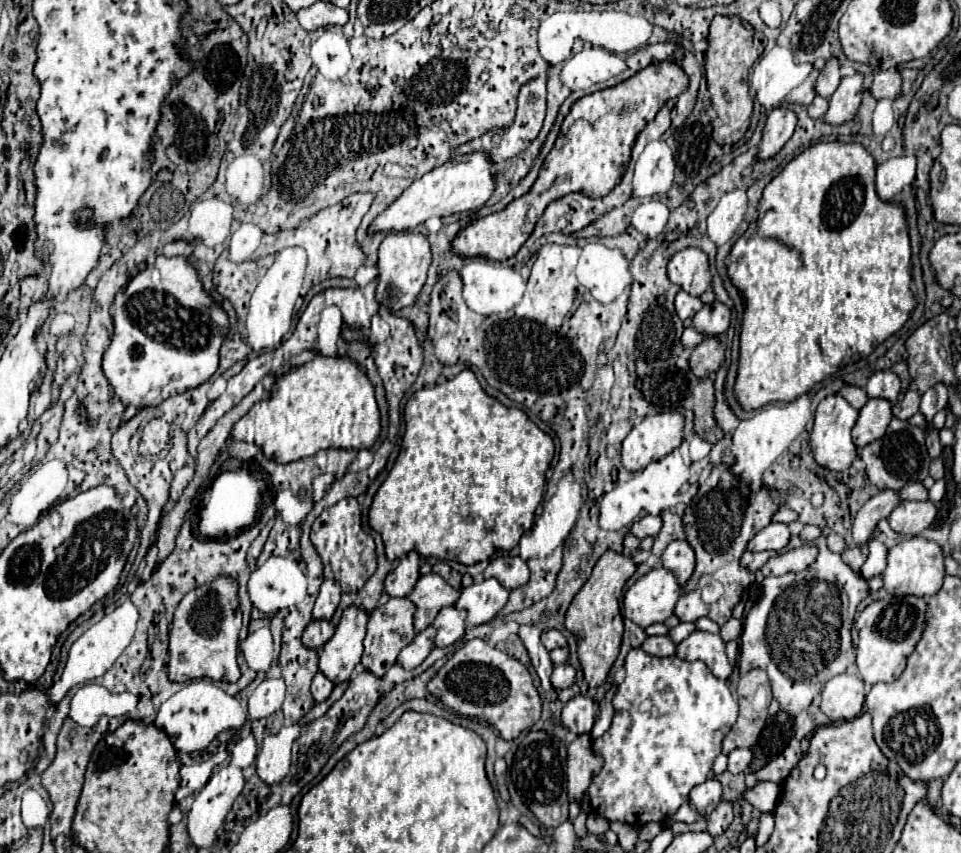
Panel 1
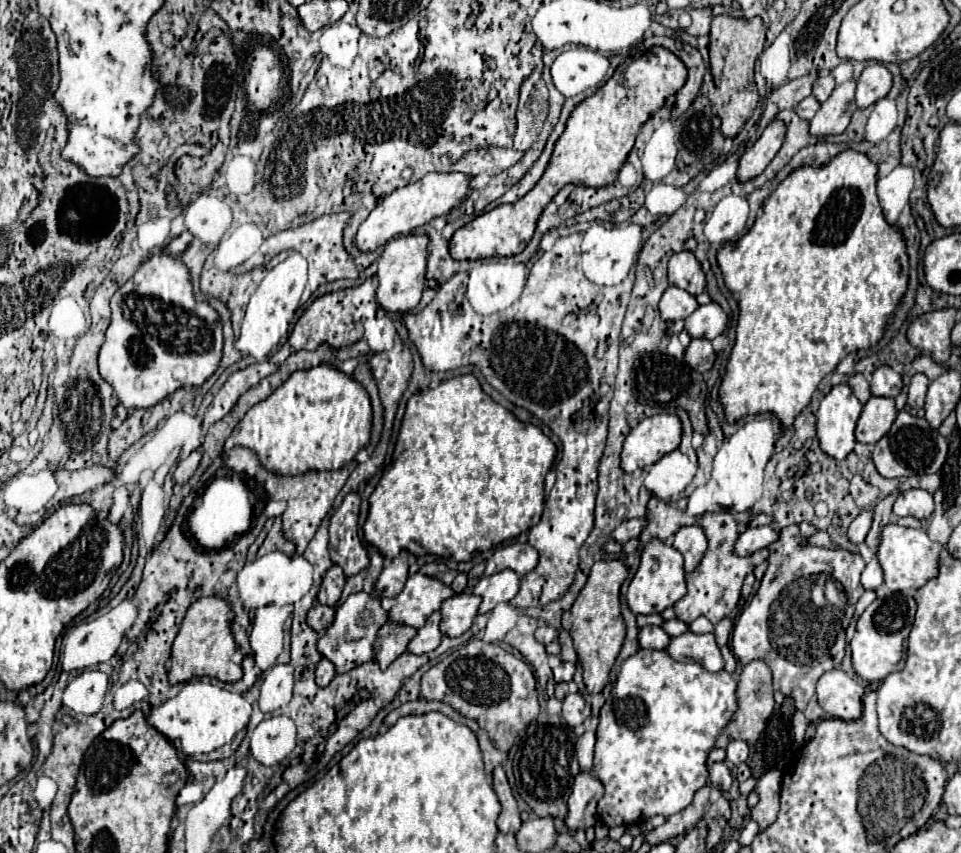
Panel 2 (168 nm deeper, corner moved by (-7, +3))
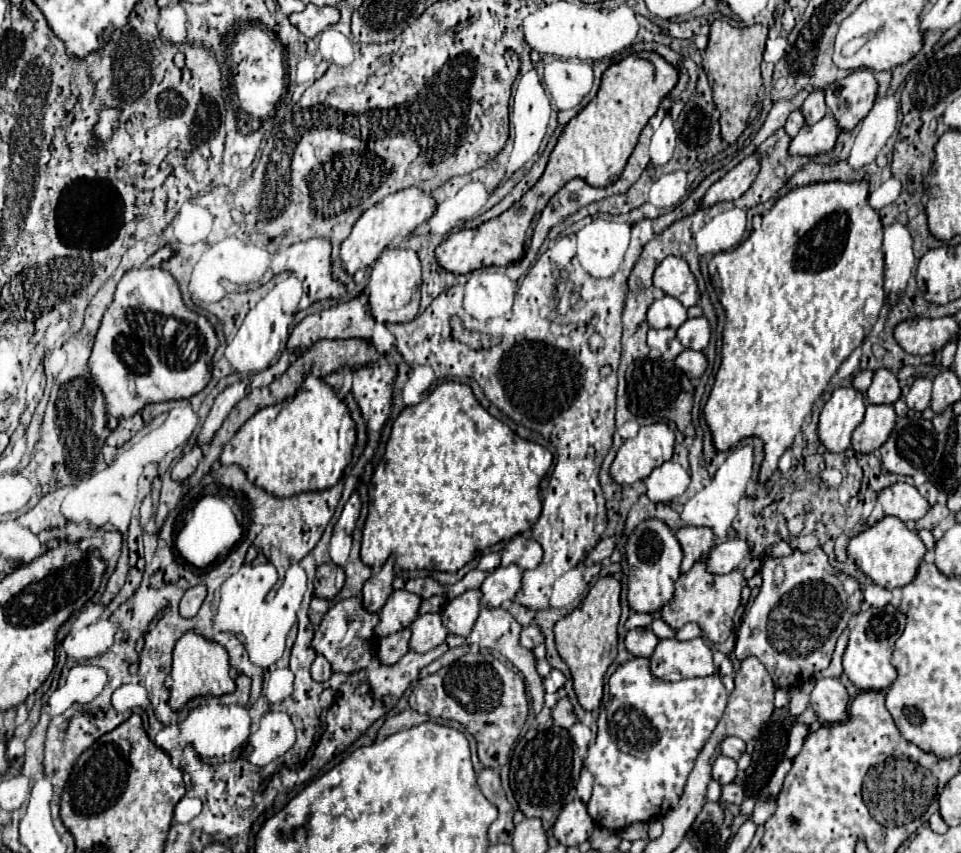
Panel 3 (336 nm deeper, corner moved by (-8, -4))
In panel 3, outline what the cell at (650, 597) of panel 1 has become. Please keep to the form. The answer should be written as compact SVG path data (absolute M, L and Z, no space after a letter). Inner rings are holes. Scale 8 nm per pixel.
M657 518L643 520L627 538L625 558L629 564L629 606L635 612L655 612L667 604L675 590L675 580L681 574L681 558L683 552L671 528Z

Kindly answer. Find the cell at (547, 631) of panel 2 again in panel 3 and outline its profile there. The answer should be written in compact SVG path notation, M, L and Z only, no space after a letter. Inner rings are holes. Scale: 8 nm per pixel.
M527 626L527 628L521 630L519 642L521 642L521 646L525 646L525 648L531 650L531 648L535 648L537 644L543 642L543 636L541 636L541 632L537 630L537 626Z

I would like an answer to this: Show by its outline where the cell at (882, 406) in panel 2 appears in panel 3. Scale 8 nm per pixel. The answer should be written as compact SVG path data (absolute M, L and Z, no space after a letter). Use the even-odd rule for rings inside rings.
M879 404L879 406L867 406L863 422L853 432L853 450L861 454L871 454L889 438L893 426L895 426L897 414L891 404Z

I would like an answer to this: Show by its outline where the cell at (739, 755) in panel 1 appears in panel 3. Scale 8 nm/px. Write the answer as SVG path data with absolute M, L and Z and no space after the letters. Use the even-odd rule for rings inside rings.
M727 736L721 742L721 752L723 752L723 756L729 756L729 758L737 760L745 752L745 742L741 738L737 738L737 736Z

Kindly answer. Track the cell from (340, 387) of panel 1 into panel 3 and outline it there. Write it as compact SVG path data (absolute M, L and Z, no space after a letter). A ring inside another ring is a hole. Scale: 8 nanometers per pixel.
M309 376L291 400L267 406L251 416L223 448L221 464L237 464L247 478L275 498L327 490L351 462L355 424L345 402L321 378Z

